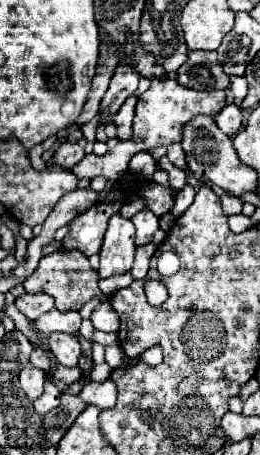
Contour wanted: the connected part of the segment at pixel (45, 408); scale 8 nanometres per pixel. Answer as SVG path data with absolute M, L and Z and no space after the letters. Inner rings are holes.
M50 375L46 377L46 385L44 385L44 393L42 397L38 397L34 401L34 409L40 413L40 415L46 415L48 411L56 409L60 405L60 393L56 389L56 385L50 381Z

